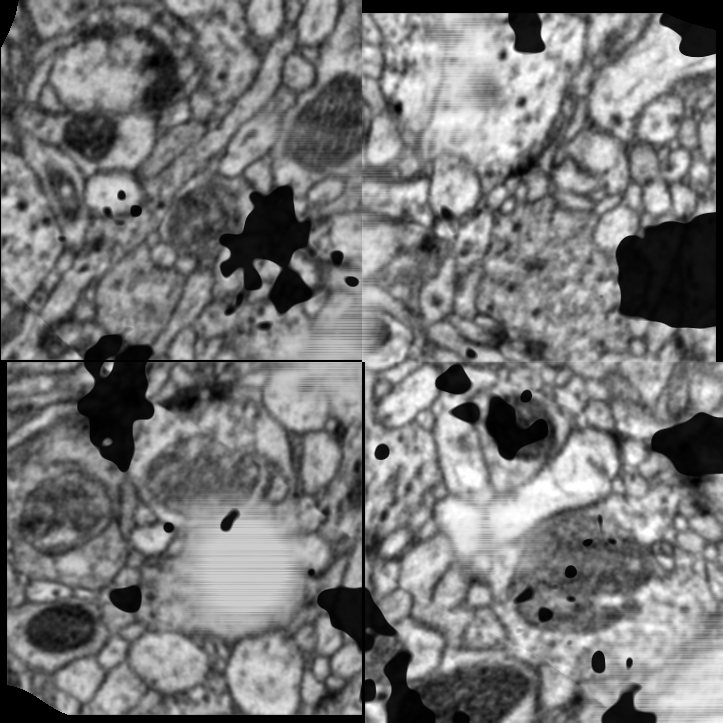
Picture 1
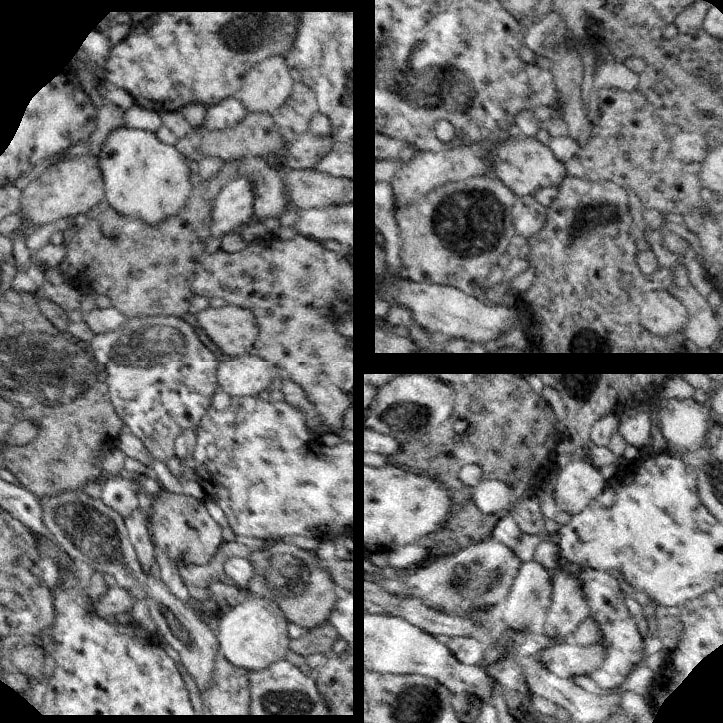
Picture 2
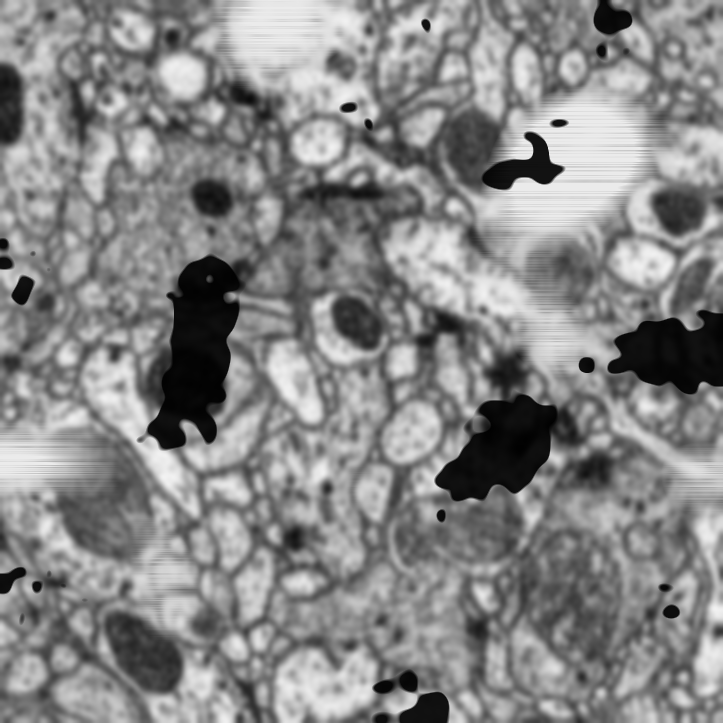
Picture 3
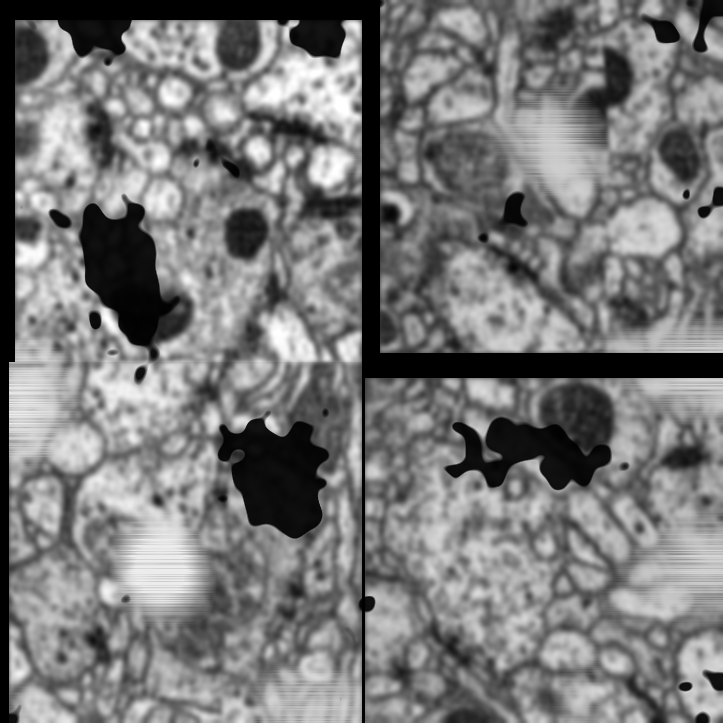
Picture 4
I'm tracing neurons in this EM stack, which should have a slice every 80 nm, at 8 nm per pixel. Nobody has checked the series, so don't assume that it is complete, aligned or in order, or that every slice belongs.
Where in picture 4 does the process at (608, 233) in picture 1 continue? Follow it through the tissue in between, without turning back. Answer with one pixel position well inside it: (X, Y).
(164, 201)

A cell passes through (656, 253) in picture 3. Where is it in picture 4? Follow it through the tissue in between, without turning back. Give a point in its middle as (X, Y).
(651, 228)

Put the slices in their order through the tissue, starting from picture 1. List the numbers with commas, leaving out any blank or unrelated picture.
1, 3, 2, 4

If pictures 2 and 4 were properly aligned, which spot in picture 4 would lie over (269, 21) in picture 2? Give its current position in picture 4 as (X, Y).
(521, 687)

